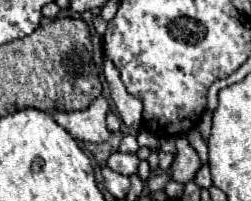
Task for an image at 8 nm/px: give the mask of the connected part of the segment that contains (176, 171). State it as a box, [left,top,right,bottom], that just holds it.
[170,136,200,184]

